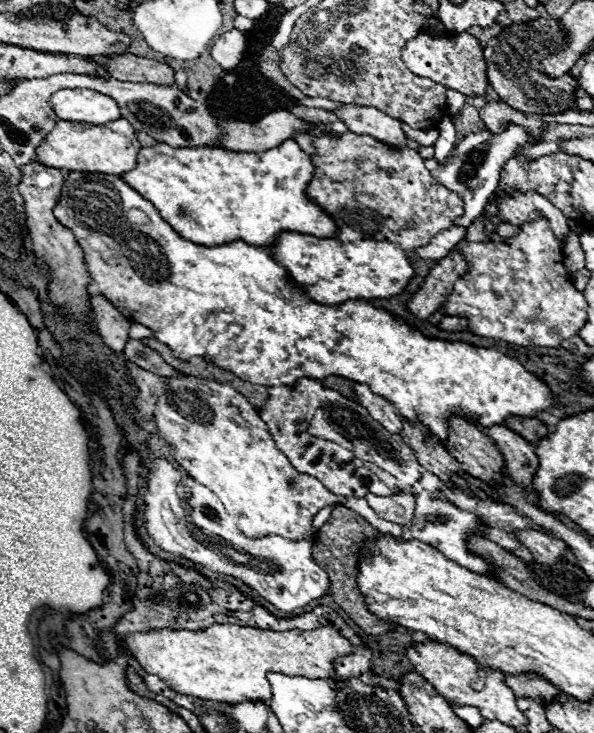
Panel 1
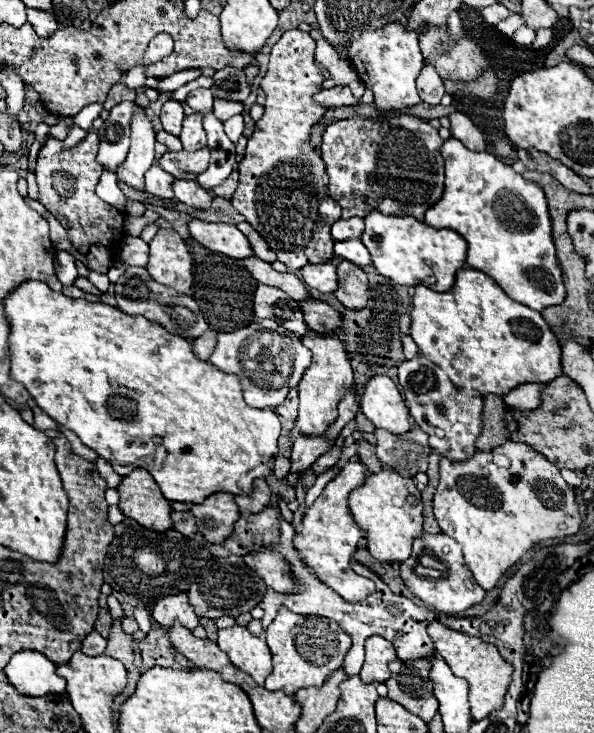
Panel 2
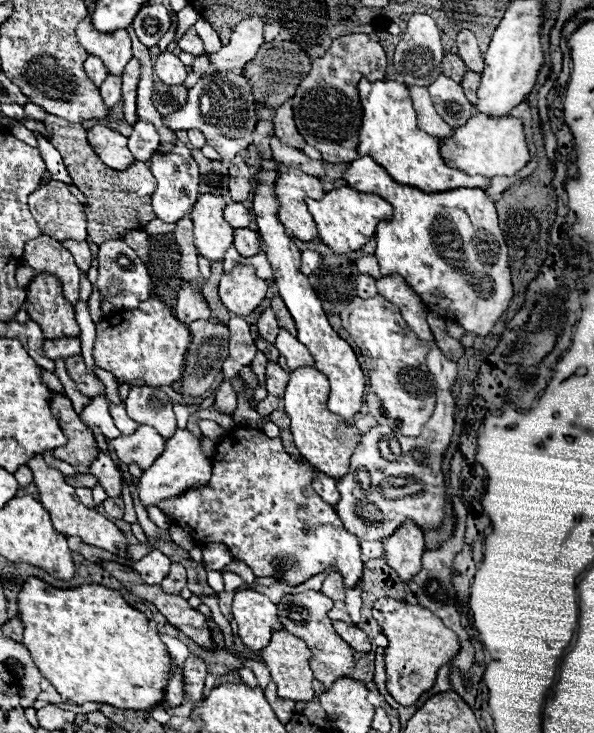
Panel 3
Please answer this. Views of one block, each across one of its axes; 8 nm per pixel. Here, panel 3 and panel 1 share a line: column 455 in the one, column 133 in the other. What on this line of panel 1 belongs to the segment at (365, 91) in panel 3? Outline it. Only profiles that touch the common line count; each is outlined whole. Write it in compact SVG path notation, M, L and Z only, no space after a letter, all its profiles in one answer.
M286 140L260 154L206 146L170 148L156 142L138 152L136 168L122 174L122 180L152 202L160 216L194 244L244 240L250 246L266 246L284 230L334 238L334 220L306 196L312 172L314 164L296 140Z

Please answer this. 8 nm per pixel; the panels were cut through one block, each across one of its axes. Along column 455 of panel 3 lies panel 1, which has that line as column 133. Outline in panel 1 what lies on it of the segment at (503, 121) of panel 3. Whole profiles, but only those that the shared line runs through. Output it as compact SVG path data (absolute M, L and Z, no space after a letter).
M58 120L54 130L46 134L46 138L36 148L36 160L60 168L60 170L80 170L80 172L104 172L104 174L124 174L136 166L136 156L140 150L140 142L136 140L134 128L124 120L112 120L110 124L94 126L86 122L66 122Z

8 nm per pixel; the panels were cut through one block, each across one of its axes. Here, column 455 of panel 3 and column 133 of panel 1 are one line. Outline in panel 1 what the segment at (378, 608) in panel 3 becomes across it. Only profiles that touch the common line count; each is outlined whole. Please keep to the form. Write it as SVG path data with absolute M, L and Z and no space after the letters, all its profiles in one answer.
M212 624L206 630L154 630L124 636L124 648L146 672L158 676L174 692L202 700L226 704L268 700L272 696L266 672L284 672L290 676L330 678L332 660L350 652L350 642L334 628L316 630L262 630L234 624Z

